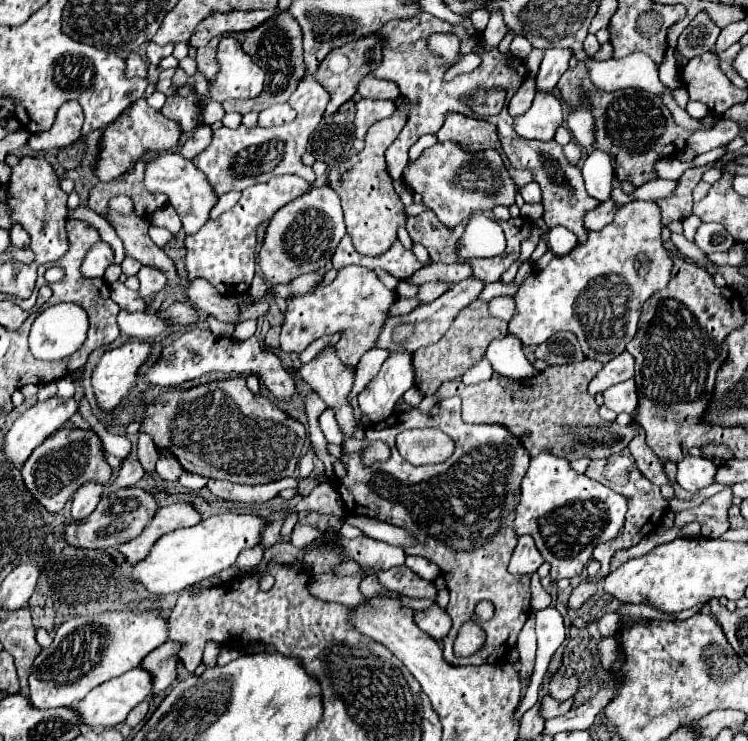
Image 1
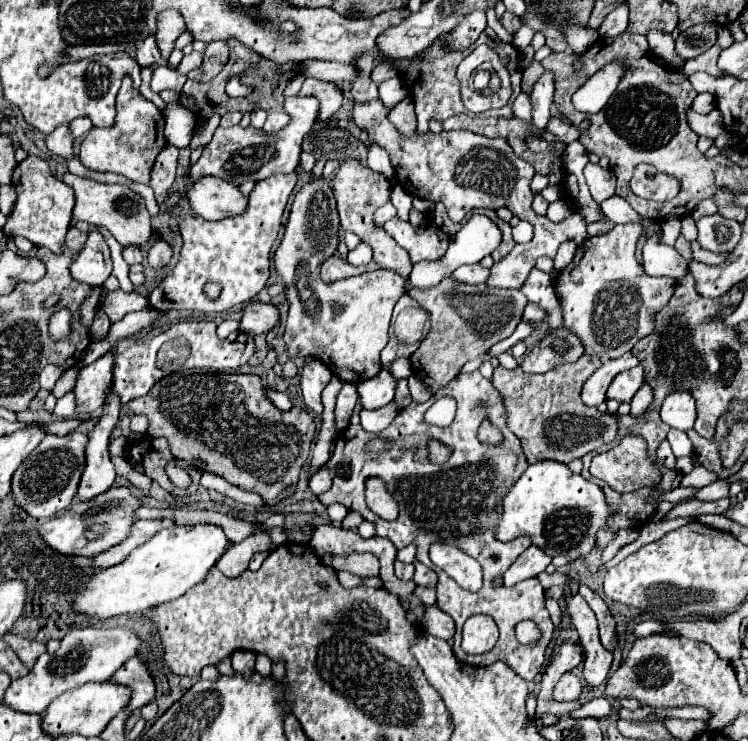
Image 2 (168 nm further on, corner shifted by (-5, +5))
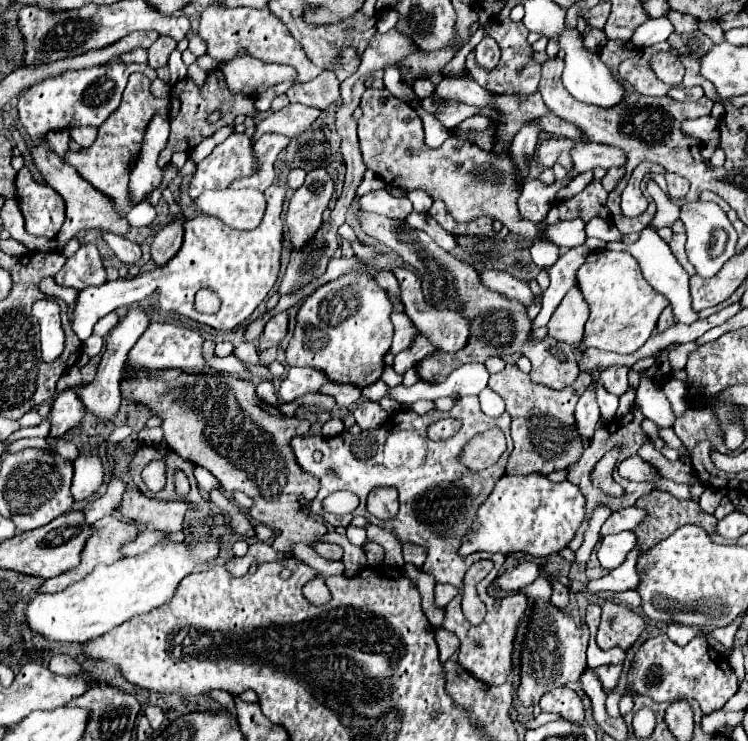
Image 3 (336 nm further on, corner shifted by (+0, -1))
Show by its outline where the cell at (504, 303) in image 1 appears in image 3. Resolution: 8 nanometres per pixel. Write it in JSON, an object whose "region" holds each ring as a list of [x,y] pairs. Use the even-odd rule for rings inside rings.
{"region":[[[572,287],[562,303],[556,307],[548,321],[548,335],[558,341],[564,341],[576,349],[582,349],[582,331],[588,319],[588,305],[580,289]]]}

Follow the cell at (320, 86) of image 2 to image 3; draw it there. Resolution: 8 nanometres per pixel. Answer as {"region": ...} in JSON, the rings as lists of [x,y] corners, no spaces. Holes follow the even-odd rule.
{"region":[[[290,103],[282,111],[268,113],[260,123],[254,135],[254,141],[264,133],[282,133],[286,137],[298,137],[310,129],[310,125],[320,117],[320,109],[306,107],[300,103]]]}

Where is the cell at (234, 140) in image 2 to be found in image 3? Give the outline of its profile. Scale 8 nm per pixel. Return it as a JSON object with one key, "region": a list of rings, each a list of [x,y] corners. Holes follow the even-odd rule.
{"region":[[[230,135],[224,143],[196,165],[188,195],[196,199],[206,189],[226,189],[240,177],[250,177],[258,171],[258,159],[248,135]]]}

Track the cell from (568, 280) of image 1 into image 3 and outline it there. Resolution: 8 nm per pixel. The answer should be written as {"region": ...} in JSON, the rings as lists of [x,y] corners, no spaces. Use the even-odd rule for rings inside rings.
{"region":[[[590,251],[586,261],[576,271],[578,289],[590,307],[590,317],[584,325],[584,345],[614,353],[632,353],[642,347],[652,335],[660,313],[668,299],[656,293],[642,277],[636,259],[628,251]]]}

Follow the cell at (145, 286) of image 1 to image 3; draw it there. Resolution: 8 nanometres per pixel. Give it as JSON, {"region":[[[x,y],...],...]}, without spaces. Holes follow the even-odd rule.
{"region":[[[176,223],[162,227],[154,235],[154,241],[152,241],[152,261],[154,261],[156,267],[164,267],[180,251],[182,235],[184,235],[184,231]]]}

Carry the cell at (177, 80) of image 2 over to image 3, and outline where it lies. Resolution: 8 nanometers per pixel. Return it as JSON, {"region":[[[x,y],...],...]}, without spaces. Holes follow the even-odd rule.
{"region":[[[112,61],[108,65],[68,71],[60,77],[46,79],[40,85],[26,89],[24,95],[18,99],[18,117],[20,123],[26,127],[30,141],[38,145],[42,137],[54,129],[72,129],[78,125],[100,127],[108,119],[108,115],[120,105],[120,97],[128,83],[128,75],[134,71],[144,73],[150,81],[156,79],[156,71],[148,65],[126,65],[122,61]]]}

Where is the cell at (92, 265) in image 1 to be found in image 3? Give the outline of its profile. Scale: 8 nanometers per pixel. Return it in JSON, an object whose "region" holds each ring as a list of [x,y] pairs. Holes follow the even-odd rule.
{"region":[[[82,245],[54,275],[54,281],[64,287],[76,287],[78,291],[106,283],[106,269],[102,257],[94,245]]]}

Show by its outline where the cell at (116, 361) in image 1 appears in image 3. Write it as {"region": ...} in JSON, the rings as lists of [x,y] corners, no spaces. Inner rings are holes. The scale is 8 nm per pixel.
{"region":[[[76,387],[64,389],[52,401],[52,411],[50,411],[52,429],[50,429],[50,435],[52,437],[62,437],[66,431],[80,425],[84,413],[86,413],[86,409],[84,409],[84,403],[80,403]]]}

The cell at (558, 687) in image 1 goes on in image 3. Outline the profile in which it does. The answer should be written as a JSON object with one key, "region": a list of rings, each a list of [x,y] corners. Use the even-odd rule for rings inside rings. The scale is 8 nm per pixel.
{"region":[[[566,685],[544,693],[544,697],[540,699],[540,707],[546,713],[560,713],[568,721],[578,721],[578,723],[584,721],[582,699]]]}

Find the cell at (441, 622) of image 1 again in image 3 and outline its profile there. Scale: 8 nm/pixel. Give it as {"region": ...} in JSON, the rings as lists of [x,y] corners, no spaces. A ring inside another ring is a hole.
{"region":[[[436,627],[436,643],[440,651],[440,661],[446,661],[452,657],[452,653],[460,647],[460,641],[454,633],[446,631],[444,627]]]}

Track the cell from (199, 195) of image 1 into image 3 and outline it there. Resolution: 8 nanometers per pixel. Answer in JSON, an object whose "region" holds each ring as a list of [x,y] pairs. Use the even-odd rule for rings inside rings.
{"region":[[[256,189],[204,191],[194,199],[204,215],[212,215],[232,229],[254,229],[264,215],[264,193]]]}

